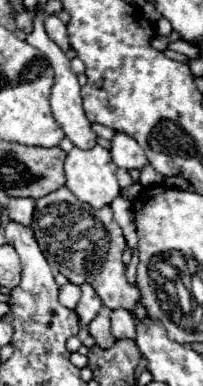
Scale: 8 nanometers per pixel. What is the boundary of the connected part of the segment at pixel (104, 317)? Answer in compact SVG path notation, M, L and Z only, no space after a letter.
M102 308L102 312L92 320L92 324L88 324L88 330L90 330L92 338L96 340L98 348L106 350L116 344L116 338L110 332L110 310L106 312L106 308Z

